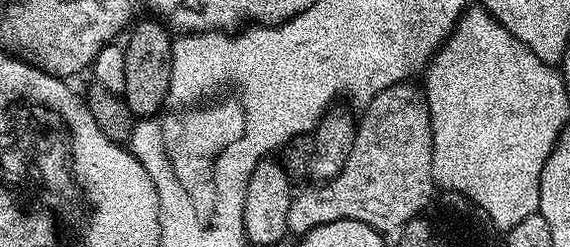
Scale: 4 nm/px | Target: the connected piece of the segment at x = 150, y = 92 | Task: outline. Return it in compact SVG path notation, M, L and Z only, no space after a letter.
M137 21L127 31L128 42L123 43L126 56L126 88L122 97L137 119L150 118L153 114L159 114L165 109L172 75L173 35L163 21L152 21L156 22L138 23Z

